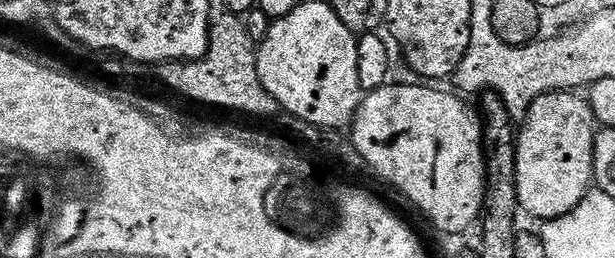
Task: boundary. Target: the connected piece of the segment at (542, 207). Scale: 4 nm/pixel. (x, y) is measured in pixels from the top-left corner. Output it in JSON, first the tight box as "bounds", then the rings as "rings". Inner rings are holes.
{"bounds":[516,92,596,218],"rings":[[[555,92],[536,99],[516,134],[518,205],[534,218],[559,218],[584,196],[594,183],[593,144],[596,121],[587,99],[578,92]]]}

